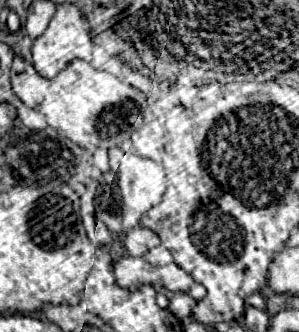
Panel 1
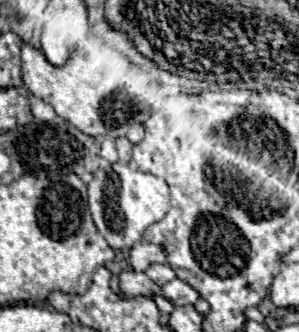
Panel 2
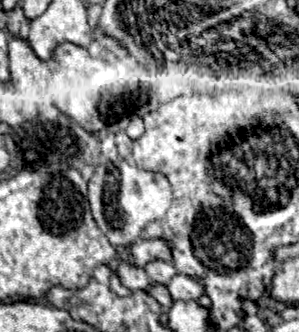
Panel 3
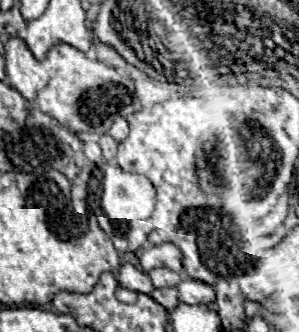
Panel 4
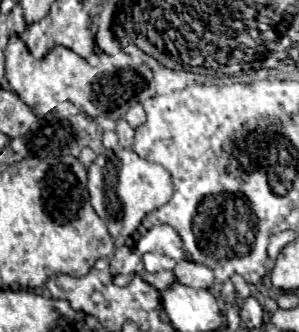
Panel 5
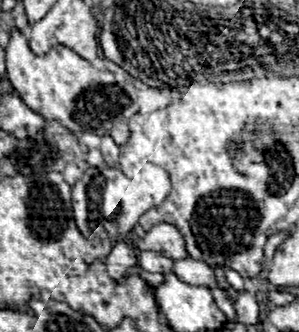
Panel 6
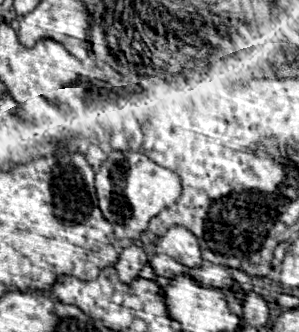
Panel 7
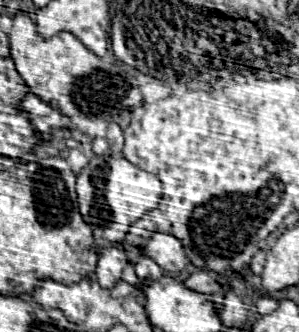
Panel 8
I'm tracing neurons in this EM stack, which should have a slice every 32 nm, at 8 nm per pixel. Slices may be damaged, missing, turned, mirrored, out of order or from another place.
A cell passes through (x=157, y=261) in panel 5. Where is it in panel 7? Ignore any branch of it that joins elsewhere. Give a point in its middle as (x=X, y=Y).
(x=163, y=266)

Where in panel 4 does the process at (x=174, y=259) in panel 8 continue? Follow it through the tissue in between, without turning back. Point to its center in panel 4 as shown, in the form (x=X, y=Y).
(x=168, y=256)

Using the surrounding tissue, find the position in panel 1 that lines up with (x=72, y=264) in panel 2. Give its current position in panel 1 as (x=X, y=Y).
(x=63, y=274)

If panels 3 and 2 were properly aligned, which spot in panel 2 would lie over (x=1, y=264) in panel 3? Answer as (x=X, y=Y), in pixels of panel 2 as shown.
(x=1, y=267)

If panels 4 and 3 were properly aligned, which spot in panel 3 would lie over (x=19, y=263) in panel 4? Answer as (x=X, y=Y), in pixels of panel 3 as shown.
(x=12, y=256)

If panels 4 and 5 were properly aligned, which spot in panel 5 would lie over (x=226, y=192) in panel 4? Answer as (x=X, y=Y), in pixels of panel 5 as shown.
(x=240, y=181)

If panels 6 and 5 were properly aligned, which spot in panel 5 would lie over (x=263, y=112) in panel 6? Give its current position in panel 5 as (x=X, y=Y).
(x=265, y=113)

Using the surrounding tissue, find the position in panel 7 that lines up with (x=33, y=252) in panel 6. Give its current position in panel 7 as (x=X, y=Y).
(x=57, y=237)

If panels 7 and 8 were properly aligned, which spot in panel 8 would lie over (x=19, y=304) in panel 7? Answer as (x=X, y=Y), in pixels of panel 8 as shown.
(x=1, y=309)

